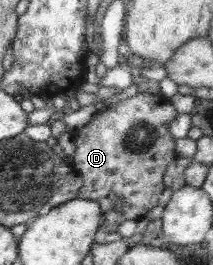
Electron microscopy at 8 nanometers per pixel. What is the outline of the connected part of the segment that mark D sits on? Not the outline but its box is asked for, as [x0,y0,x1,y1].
[73,91,178,243]

